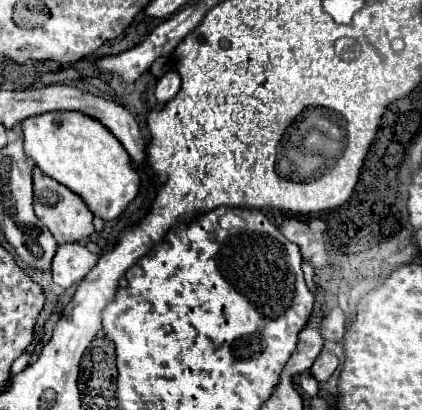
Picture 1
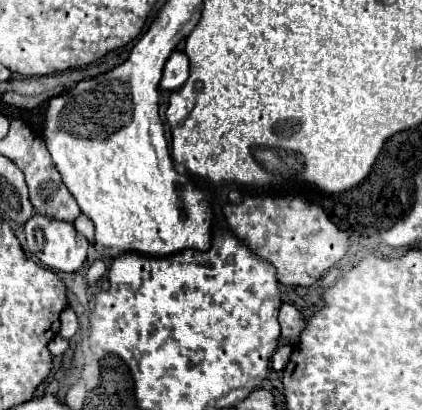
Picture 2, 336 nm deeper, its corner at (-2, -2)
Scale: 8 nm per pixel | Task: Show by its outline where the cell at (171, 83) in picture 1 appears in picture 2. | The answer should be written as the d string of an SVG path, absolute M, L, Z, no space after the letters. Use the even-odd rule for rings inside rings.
M173 51L171 57L165 63L163 69L163 79L161 79L161 89L179 89L189 77L189 59L181 51Z

